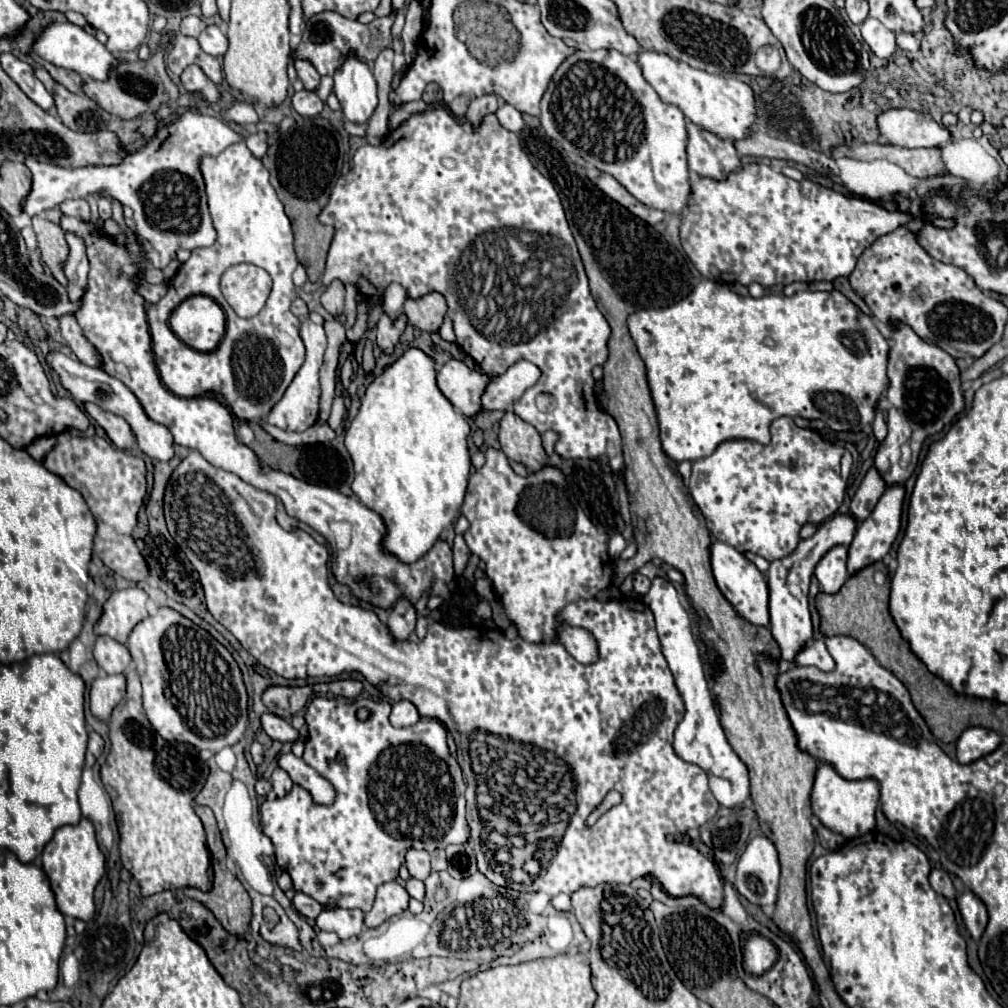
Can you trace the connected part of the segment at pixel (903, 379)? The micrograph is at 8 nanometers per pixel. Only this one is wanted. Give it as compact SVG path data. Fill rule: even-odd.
M889 323L889 335L891 341L889 349L889 365L887 365L887 391L885 397L891 403L887 411L887 437L881 441L877 453L875 453L875 469L883 477L887 487L903 485L911 473L915 471L917 457L921 451L923 441L929 435L939 433L945 425L949 425L957 413L963 411L963 395L961 395L961 381L959 381L959 367L955 365L955 359L939 349L933 343L923 341L909 325L905 323ZM911 443L913 459L907 469L899 465L901 459L901 445Z

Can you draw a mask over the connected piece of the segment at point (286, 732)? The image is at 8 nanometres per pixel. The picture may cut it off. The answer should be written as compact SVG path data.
M265 713L265 715L261 717L261 723L263 723L265 733L267 733L271 739L275 739L275 741L281 741L281 743L291 741L291 743L293 743L293 741L299 739L297 729L295 729L291 723L287 723L285 719L281 719L281 717L273 715L273 713Z

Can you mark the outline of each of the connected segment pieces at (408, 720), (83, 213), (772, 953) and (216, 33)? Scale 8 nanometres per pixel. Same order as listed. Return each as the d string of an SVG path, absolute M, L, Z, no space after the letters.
M409 701L393 703L393 711L391 711L391 725L393 727L415 725L417 721L419 721L419 713L417 713L413 703L409 703Z
M67 199L65 203L61 203L59 207L65 215L71 217L81 217L81 219L91 219L91 209L89 203L85 199Z
M759 933L743 935L743 967L751 975L763 975L777 959L777 947Z
M209 25L207 29L203 29L197 37L197 43L205 53L213 57L221 57L227 51L227 35L217 25Z

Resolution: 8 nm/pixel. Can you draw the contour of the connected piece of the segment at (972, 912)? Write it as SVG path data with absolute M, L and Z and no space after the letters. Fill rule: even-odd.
M963 891L963 893L957 895L957 907L959 907L959 913L963 917L963 923L965 923L967 931L971 933L971 937L975 941L979 941L979 937L983 935L983 931L987 927L987 921L989 921L985 905L981 903L981 899L977 899L975 893Z

